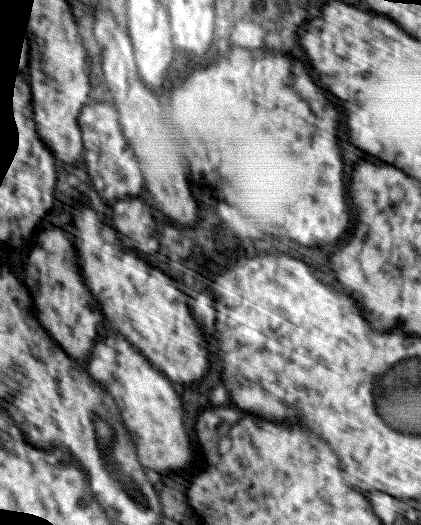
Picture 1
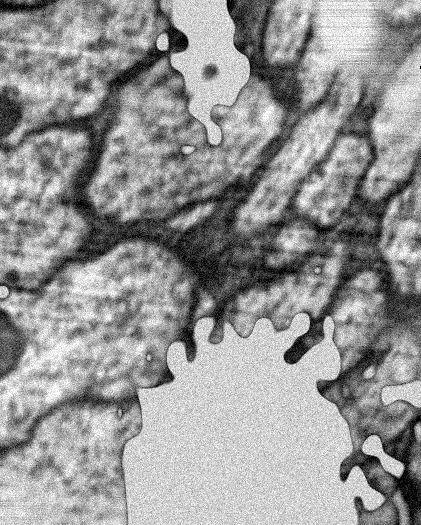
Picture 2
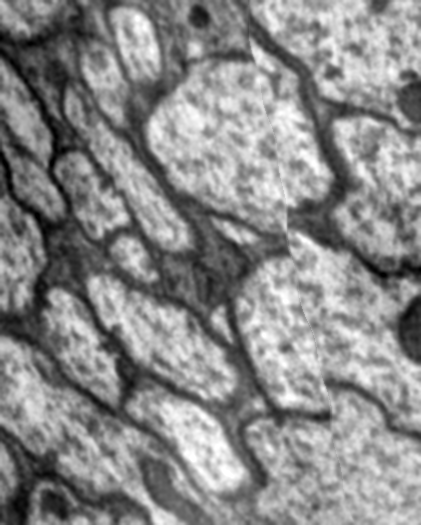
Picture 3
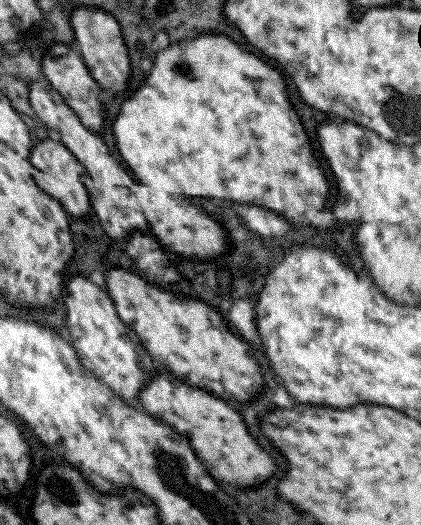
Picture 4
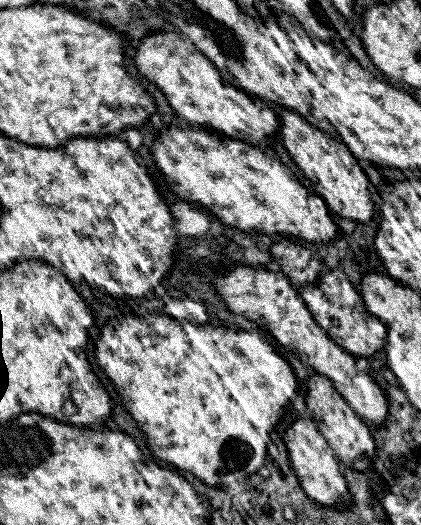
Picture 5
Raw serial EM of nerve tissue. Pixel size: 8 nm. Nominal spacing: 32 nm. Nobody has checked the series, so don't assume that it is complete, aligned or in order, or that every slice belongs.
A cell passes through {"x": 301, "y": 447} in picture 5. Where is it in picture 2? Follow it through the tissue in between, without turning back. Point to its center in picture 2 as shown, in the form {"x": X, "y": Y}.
{"x": 289, "y": 19}

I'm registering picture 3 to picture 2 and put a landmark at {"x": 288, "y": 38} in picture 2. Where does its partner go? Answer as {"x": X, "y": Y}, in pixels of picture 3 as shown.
{"x": 135, "y": 52}

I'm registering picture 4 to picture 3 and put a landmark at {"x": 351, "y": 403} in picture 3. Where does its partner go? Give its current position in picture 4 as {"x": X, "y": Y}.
{"x": 386, "y": 419}

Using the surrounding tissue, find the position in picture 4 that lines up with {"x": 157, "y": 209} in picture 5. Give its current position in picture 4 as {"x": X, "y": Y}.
{"x": 269, "y": 334}

